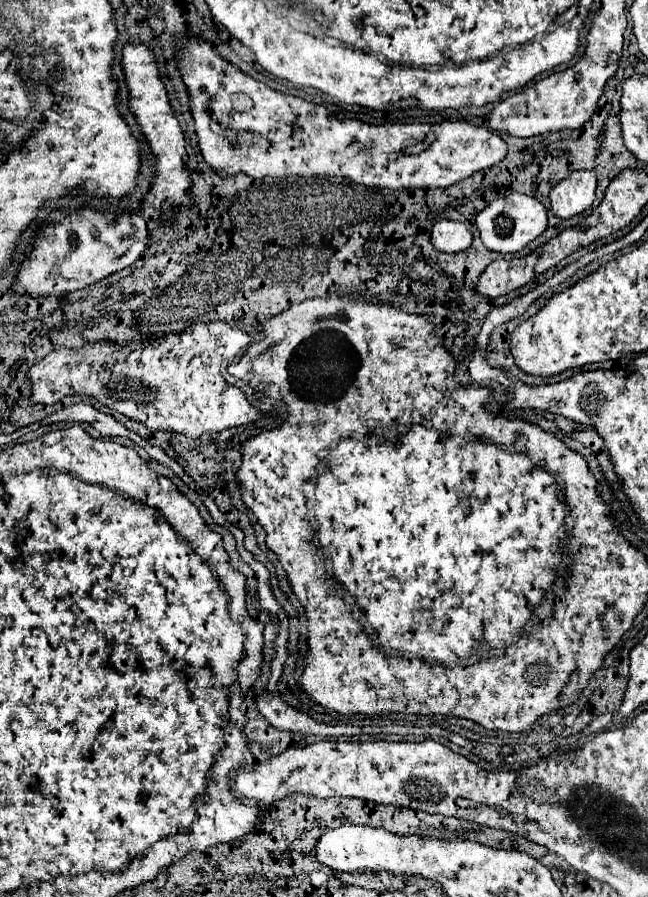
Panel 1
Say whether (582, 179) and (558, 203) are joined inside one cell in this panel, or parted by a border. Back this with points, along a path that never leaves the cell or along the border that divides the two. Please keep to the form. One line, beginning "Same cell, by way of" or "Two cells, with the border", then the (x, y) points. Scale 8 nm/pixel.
Same cell, by way of (573, 209)

